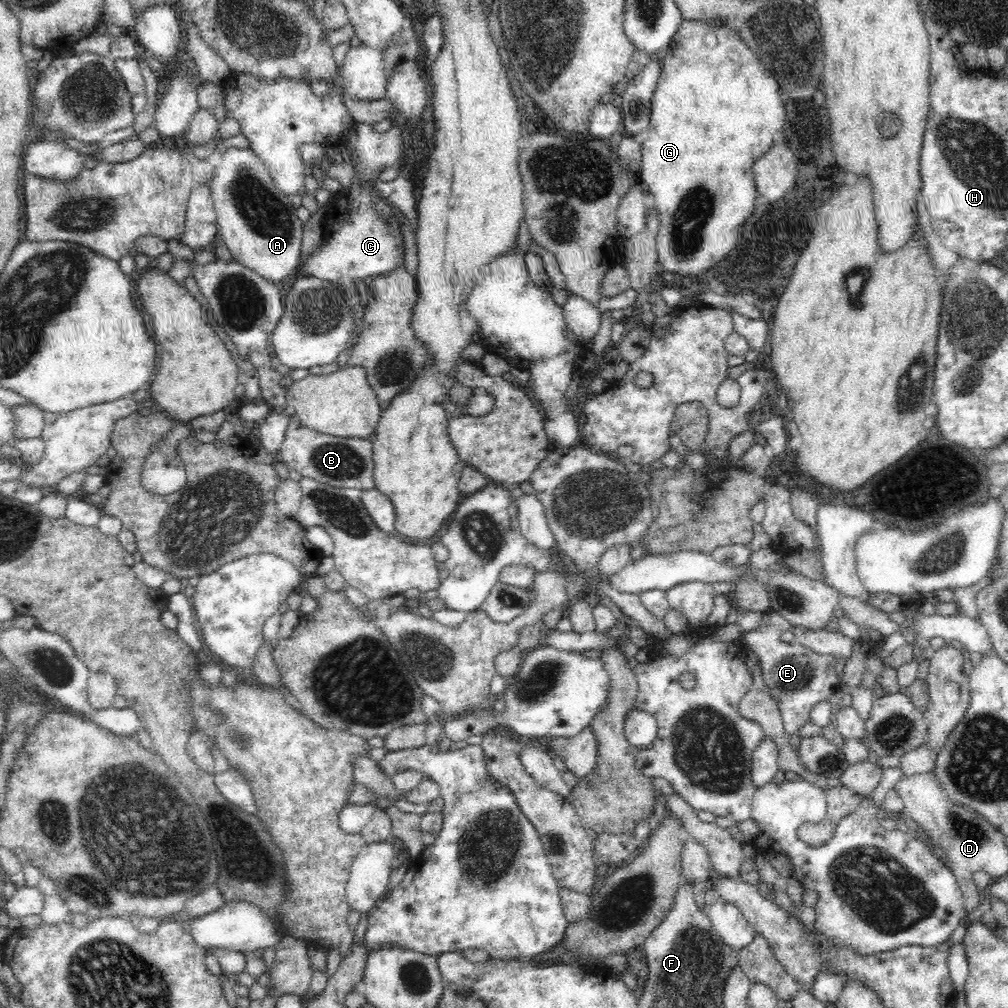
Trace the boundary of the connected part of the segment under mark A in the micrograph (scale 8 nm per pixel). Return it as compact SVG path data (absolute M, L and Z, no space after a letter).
M226 148L221 163L214 168L210 194L217 212L218 234L235 263L280 284L300 274L302 220L296 215L291 197L278 190L265 162L249 148Z

